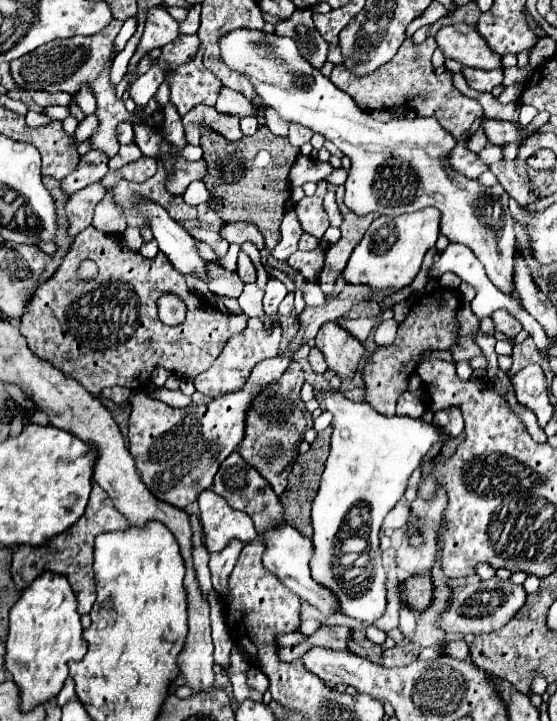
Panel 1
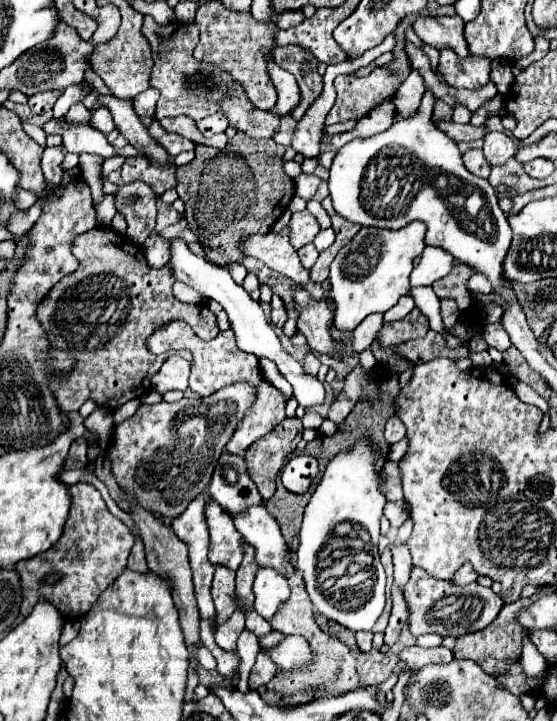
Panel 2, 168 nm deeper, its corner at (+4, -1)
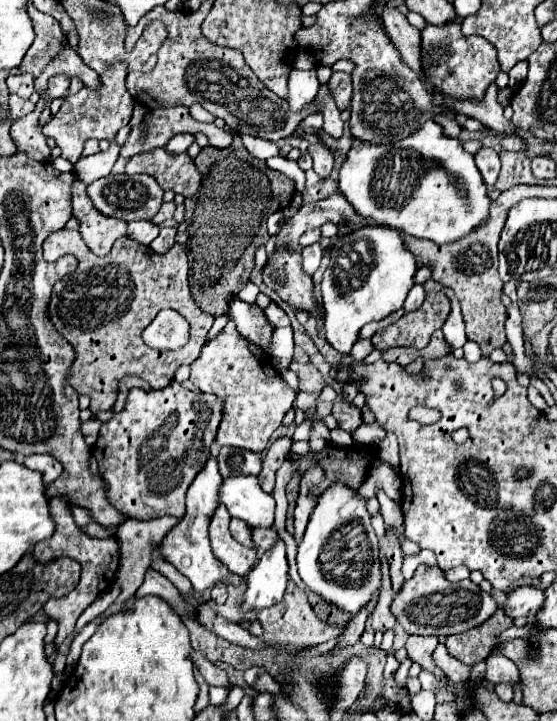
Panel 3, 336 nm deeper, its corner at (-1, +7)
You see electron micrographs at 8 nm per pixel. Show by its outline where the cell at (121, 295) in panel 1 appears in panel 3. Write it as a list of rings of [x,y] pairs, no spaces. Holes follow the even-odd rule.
[[[60,229],[44,241],[44,259],[56,261],[64,253],[76,255],[80,265],[74,275],[66,275],[56,283],[48,315],[60,335],[76,349],[76,365],[70,383],[80,395],[90,397],[92,413],[114,407],[122,377],[136,375],[154,389],[160,389],[172,381],[180,365],[190,365],[200,355],[214,317],[202,311],[194,301],[188,287],[188,257],[182,245],[174,245],[168,253],[158,255],[150,247],[124,235],[114,243],[108,255],[98,257],[88,249],[80,231]],[[166,307],[182,313],[192,329],[184,347],[160,353],[146,347],[140,333],[156,317],[156,311]]]

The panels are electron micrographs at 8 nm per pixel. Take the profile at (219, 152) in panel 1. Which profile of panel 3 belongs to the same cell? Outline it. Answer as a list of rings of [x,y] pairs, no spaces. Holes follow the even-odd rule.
[[[234,135],[234,141],[230,147],[224,147],[224,149],[218,149],[212,145],[204,147],[200,155],[194,159],[194,165],[202,173],[202,185],[198,193],[188,197],[184,203],[186,205],[184,219],[188,223],[188,233],[190,233],[190,241],[186,249],[190,259],[190,281],[192,281],[190,285],[200,309],[212,315],[220,315],[220,313],[226,313],[228,309],[228,297],[232,297],[232,293],[238,293],[248,283],[250,273],[254,269],[254,253],[270,239],[266,231],[266,219],[272,213],[284,209],[292,201],[294,181],[280,171],[268,169],[262,159],[256,159],[244,147],[240,135]],[[204,287],[208,287],[208,299],[198,299],[198,293]]]

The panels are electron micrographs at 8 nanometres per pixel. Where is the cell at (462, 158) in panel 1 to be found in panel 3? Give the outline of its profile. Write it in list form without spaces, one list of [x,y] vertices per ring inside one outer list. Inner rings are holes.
[[[482,147],[474,155],[474,159],[476,159],[476,165],[478,165],[478,169],[480,169],[480,173],[482,173],[488,189],[492,189],[494,183],[496,183],[496,179],[498,179],[498,173],[500,173],[500,157],[498,157],[498,153],[494,149]]]

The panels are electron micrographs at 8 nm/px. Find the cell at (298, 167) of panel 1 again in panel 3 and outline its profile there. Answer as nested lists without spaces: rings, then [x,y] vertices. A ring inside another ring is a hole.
[[[242,135],[242,139],[244,139],[244,145],[248,147],[248,151],[252,151],[252,155],[256,155],[258,159],[270,159],[270,157],[280,155],[280,147],[276,143],[256,139],[256,137],[250,137],[250,135]]]

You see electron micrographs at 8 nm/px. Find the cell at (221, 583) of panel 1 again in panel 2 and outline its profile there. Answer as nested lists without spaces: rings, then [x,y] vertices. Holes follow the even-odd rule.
[[[215,567],[211,597],[217,609],[217,623],[227,621],[227,617],[235,611],[235,571],[227,567]]]

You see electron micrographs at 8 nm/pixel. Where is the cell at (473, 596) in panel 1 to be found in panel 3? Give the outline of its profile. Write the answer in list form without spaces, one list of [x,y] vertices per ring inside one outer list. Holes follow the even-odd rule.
[[[420,565],[416,575],[404,583],[402,591],[392,601],[392,613],[410,635],[464,633],[476,625],[482,625],[496,609],[496,599],[490,593],[484,593],[480,585],[472,583],[470,579],[450,583],[438,565]]]

